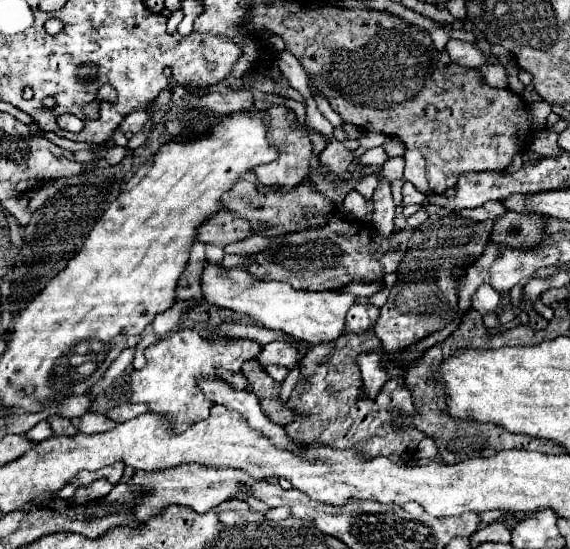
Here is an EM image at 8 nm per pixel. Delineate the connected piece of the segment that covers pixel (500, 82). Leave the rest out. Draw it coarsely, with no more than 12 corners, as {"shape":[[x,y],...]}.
{"shape":[[485,65],[479,71],[487,85],[507,87],[503,65]]}

